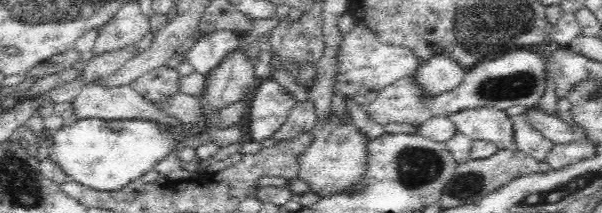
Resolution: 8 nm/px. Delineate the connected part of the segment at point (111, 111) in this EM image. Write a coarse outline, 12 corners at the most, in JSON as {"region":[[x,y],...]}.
{"region":[[86,85],[78,119],[150,120],[177,128],[130,85]]}

